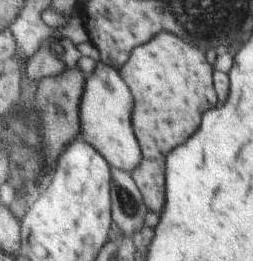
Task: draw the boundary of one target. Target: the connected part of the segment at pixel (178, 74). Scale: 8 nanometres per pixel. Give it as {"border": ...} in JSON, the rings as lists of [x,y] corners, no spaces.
{"border":[[[162,31],[135,47],[118,73],[135,93],[135,133],[139,133],[138,144],[143,145],[143,161],[129,174],[142,191],[143,205],[148,211],[159,213],[164,201],[165,155],[183,143],[197,129],[199,115],[217,103],[211,85],[211,65],[192,43]]]}

